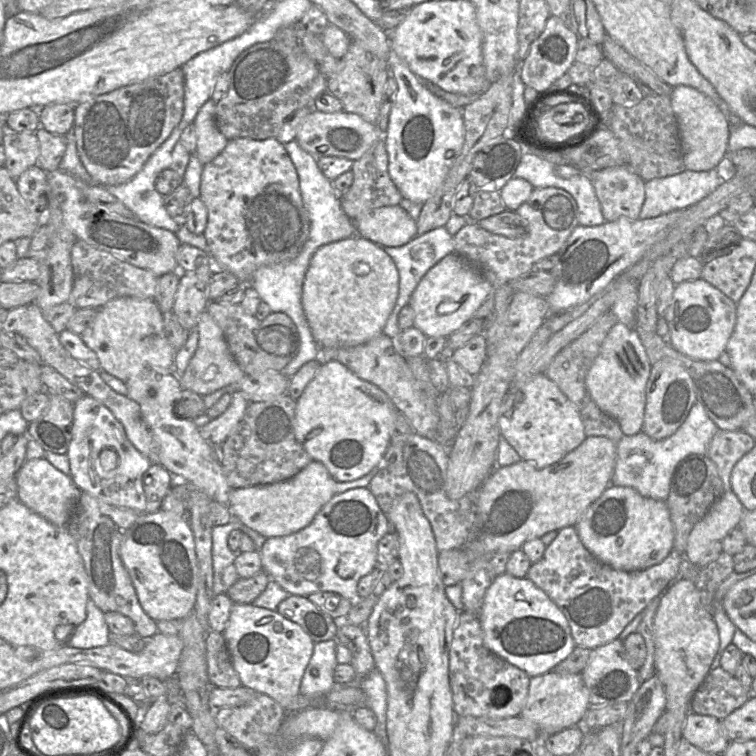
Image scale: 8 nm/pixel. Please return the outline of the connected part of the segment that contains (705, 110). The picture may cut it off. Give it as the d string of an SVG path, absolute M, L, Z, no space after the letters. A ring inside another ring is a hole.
M690 86L674 87L670 98L686 170L702 172L716 168L728 151L730 123L727 116L711 98Z

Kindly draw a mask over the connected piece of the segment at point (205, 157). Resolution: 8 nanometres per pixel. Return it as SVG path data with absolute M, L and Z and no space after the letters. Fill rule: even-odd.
M209 99L199 109L193 121L197 137L196 155L202 165L217 157L228 143L228 139L217 127L215 106L216 102Z

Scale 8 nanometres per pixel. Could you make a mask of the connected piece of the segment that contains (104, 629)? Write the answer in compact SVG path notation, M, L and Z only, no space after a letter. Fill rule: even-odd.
M89 598L86 612L86 619L76 628L68 645L82 649L106 646L110 643L110 630L103 611Z

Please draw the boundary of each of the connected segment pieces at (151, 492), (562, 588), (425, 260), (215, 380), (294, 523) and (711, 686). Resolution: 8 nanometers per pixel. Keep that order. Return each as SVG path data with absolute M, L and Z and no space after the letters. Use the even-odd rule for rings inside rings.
M152 463L143 475L142 484L146 512L154 513L161 508L164 498L174 486L174 476L161 465Z
M570 526L558 532L554 541L546 547L542 559L532 564L527 578L544 591L563 612L576 646L595 649L619 638L627 624L678 576L684 557L684 554L673 549L661 563L649 568L637 571L617 570L597 559L581 542L576 527Z
M452 213L445 226L435 228L422 235L417 235L405 245L399 247L383 247L385 252L393 259L399 274L398 297L383 329L383 333L388 337L393 340L397 340L401 333L398 326L399 312L408 304L413 291L428 270L445 256L455 252L454 236L468 222L472 222L468 216L458 216Z
M206 310L200 315L196 329L199 332L198 346L179 378L182 388L203 397L224 386L236 386L245 373L233 358L221 328Z
M312 460L288 480L231 489L228 507L233 519L265 538L288 536L302 530L313 521L320 509L336 494L336 483L323 463Z
M718 666L710 670L695 691L690 711L722 720L741 707L751 695L751 691L744 688L735 675Z

